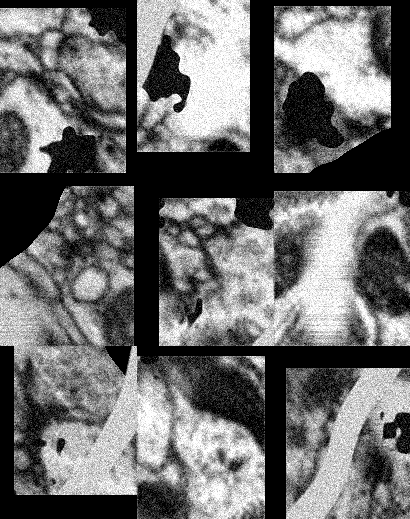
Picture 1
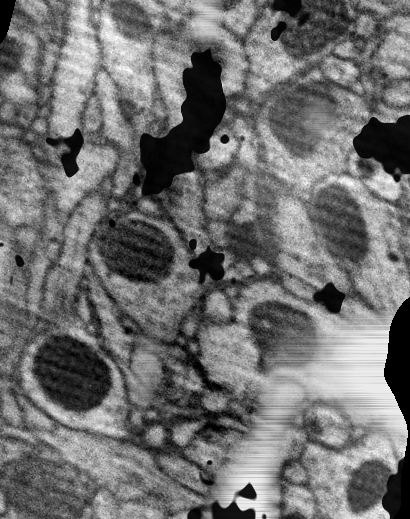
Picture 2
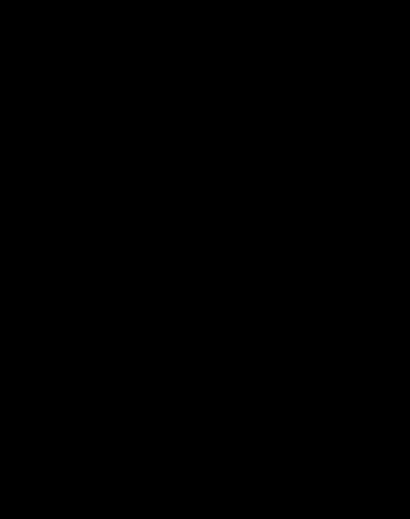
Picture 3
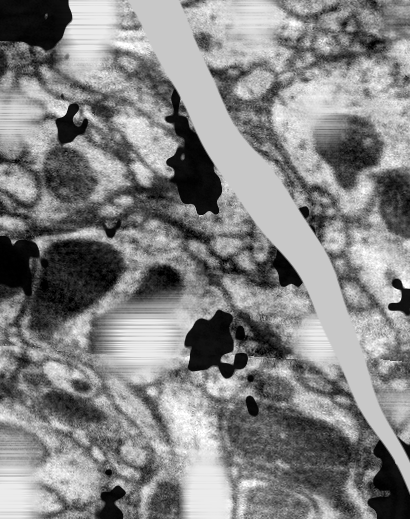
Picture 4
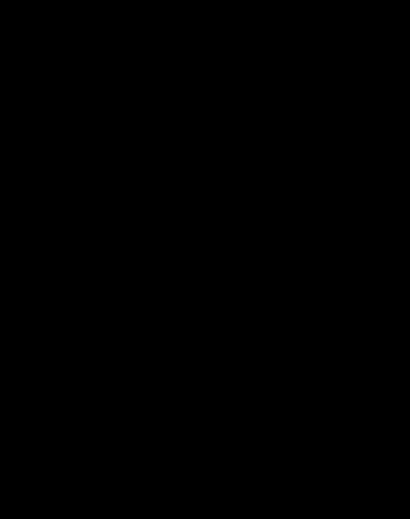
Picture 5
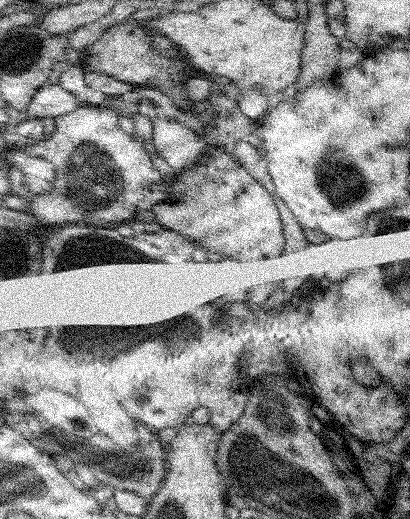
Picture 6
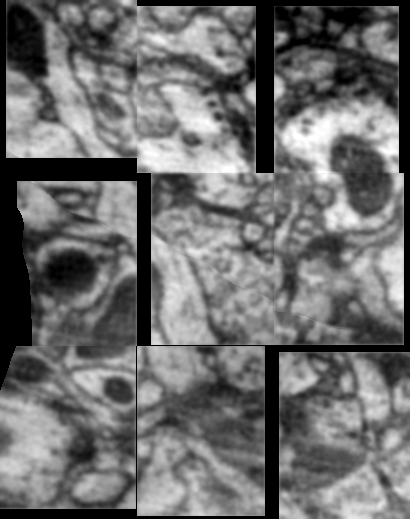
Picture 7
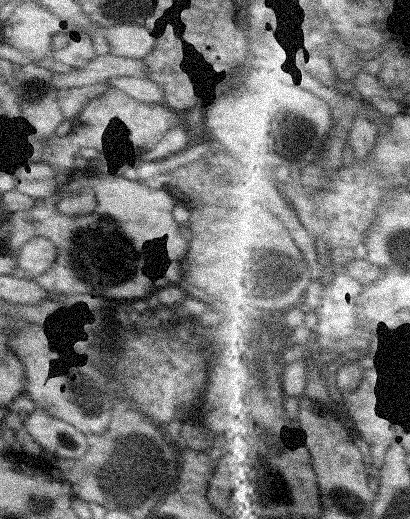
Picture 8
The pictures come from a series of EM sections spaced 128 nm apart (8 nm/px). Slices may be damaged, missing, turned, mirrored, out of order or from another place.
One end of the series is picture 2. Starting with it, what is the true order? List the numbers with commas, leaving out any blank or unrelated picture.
2, 8, 1, 6, 4, 7

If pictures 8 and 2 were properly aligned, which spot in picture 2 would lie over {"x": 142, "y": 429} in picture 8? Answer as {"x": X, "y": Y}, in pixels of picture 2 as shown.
{"x": 292, "y": 157}

